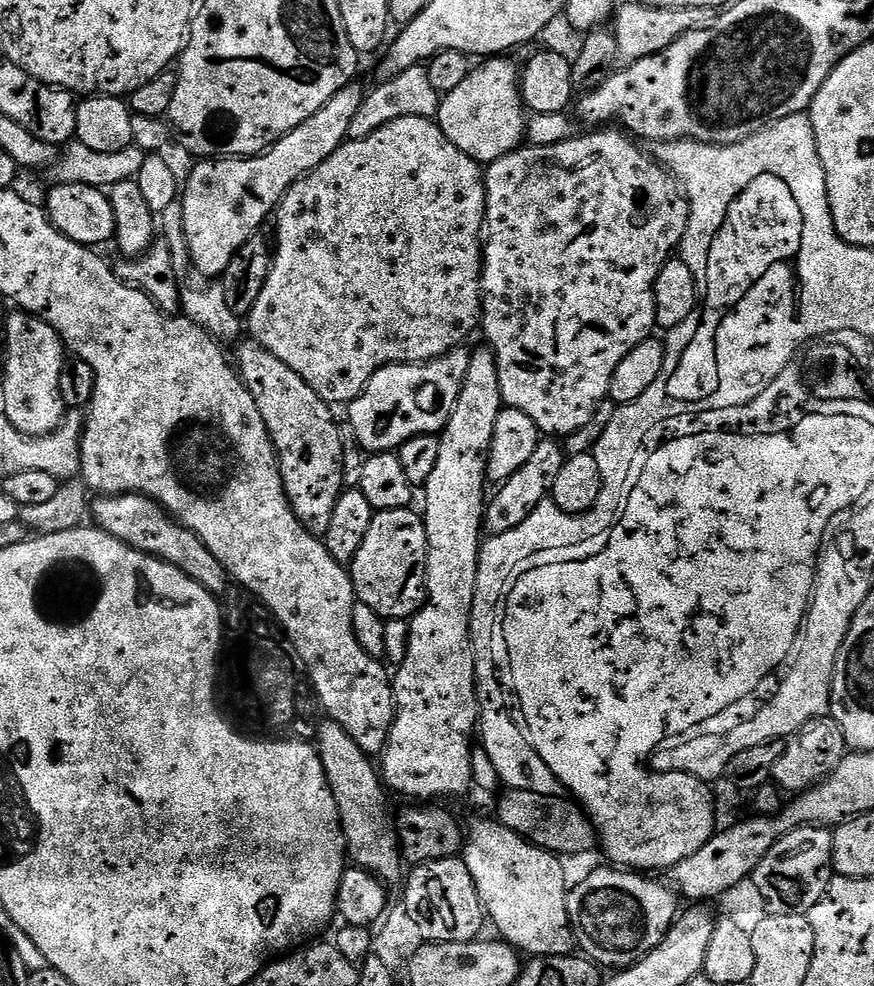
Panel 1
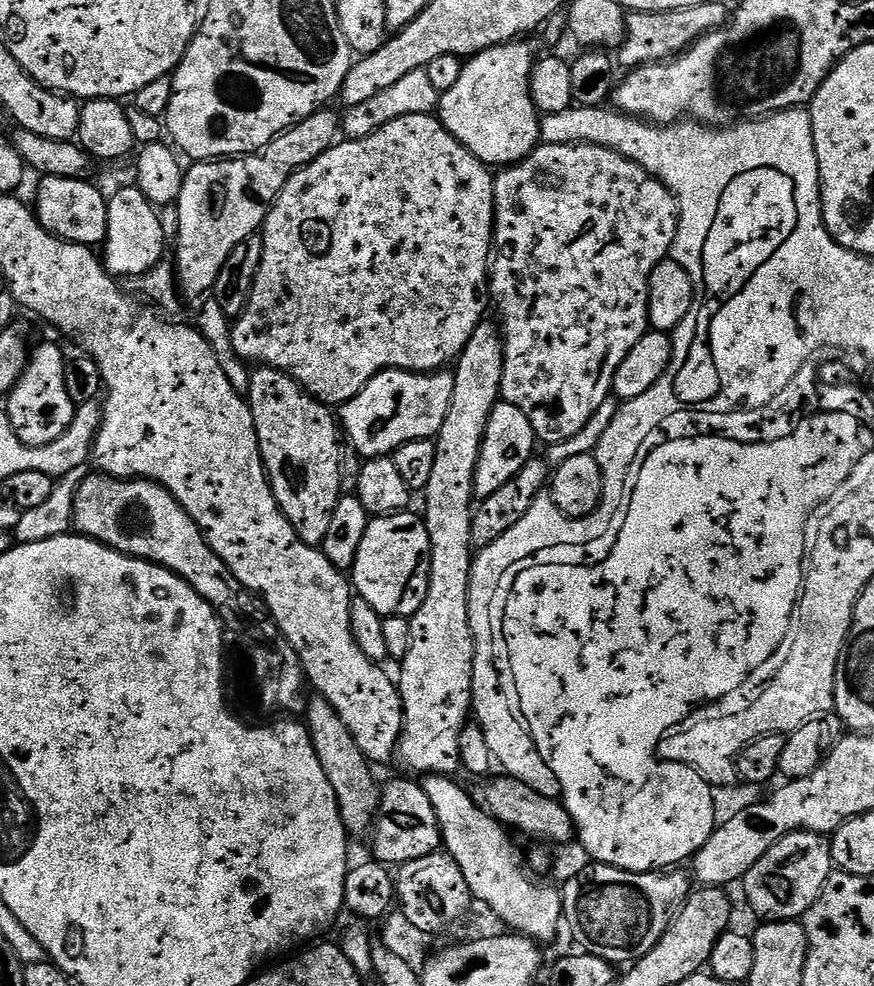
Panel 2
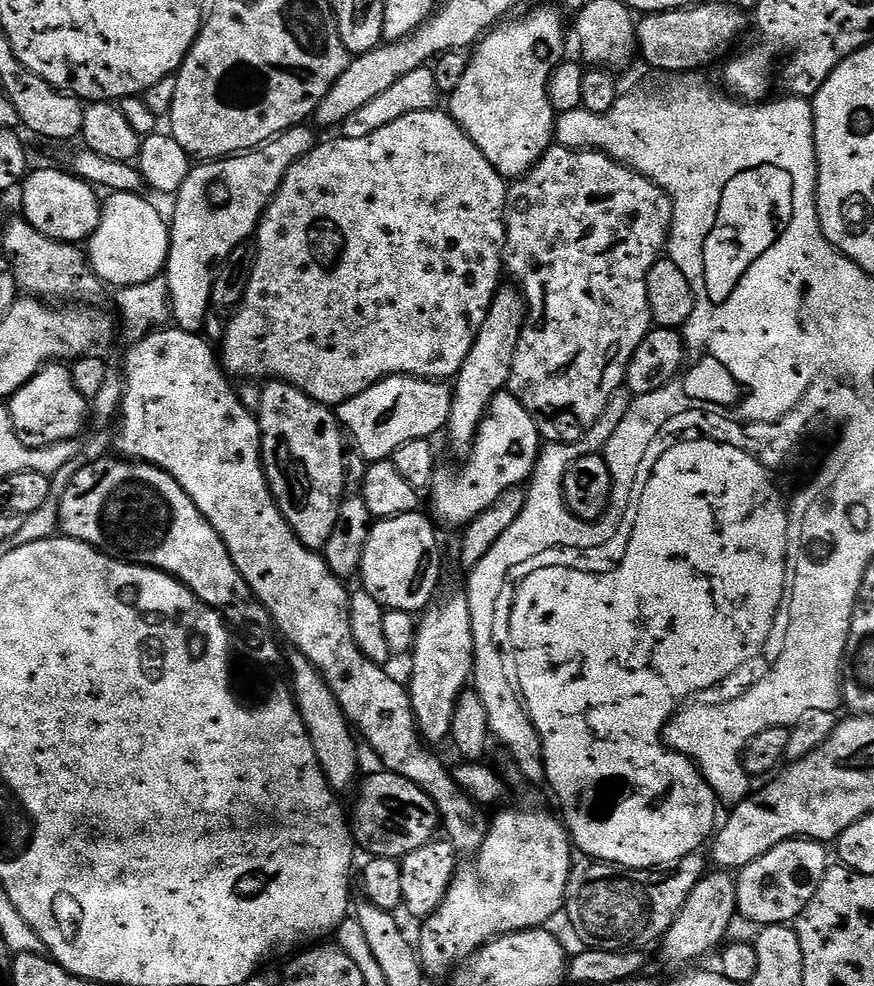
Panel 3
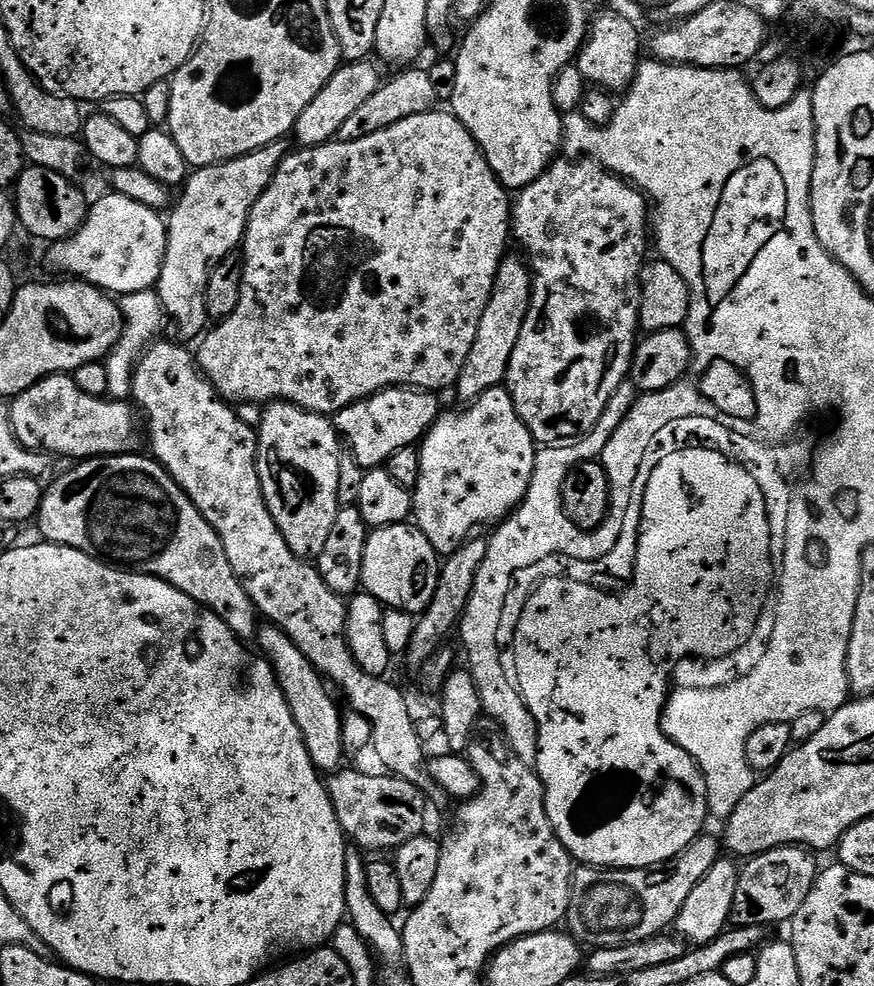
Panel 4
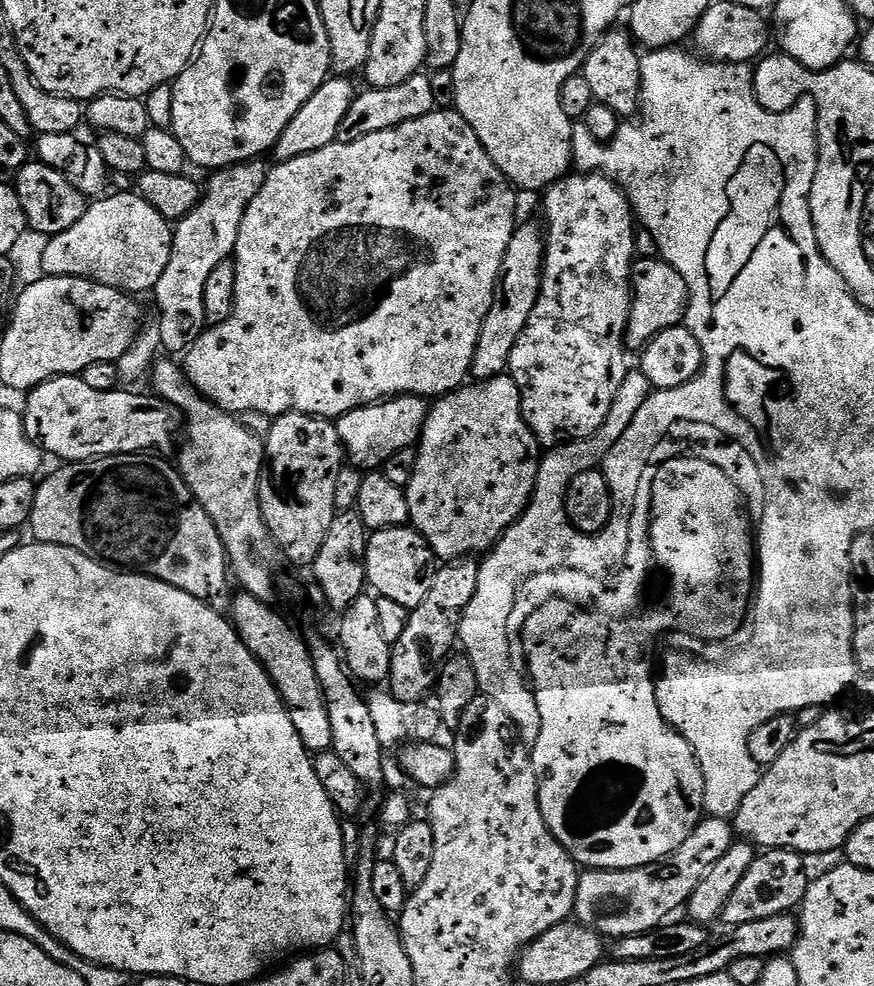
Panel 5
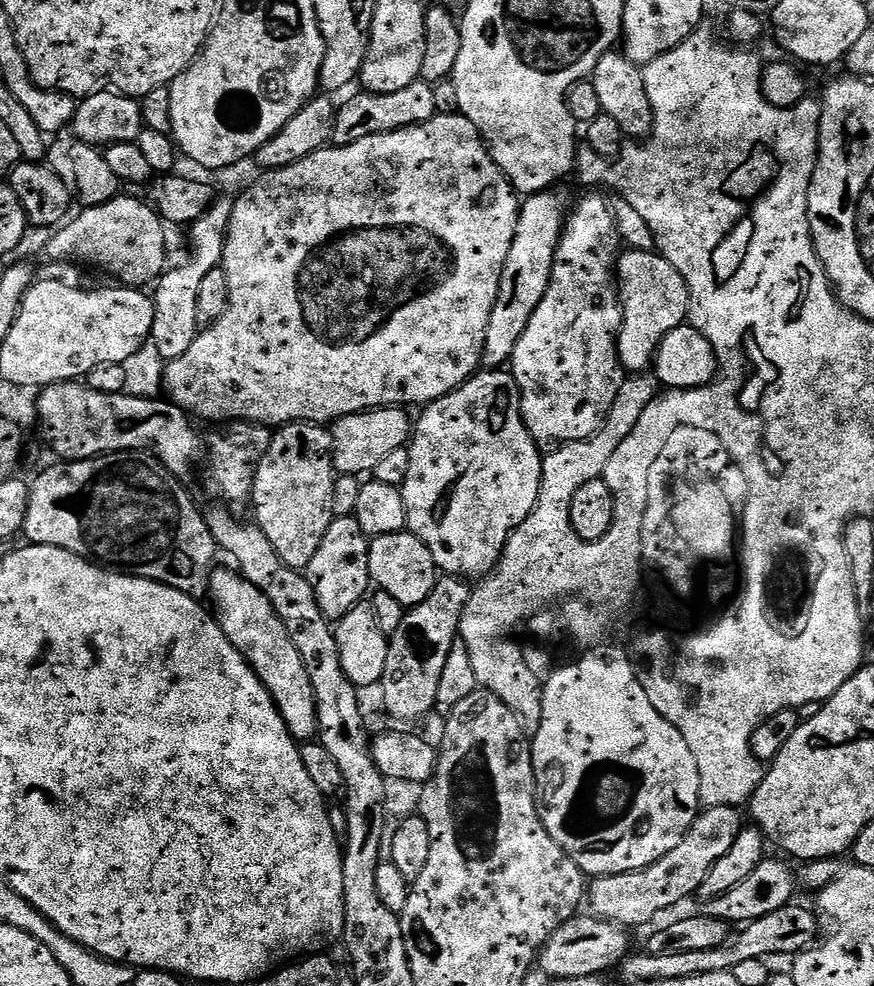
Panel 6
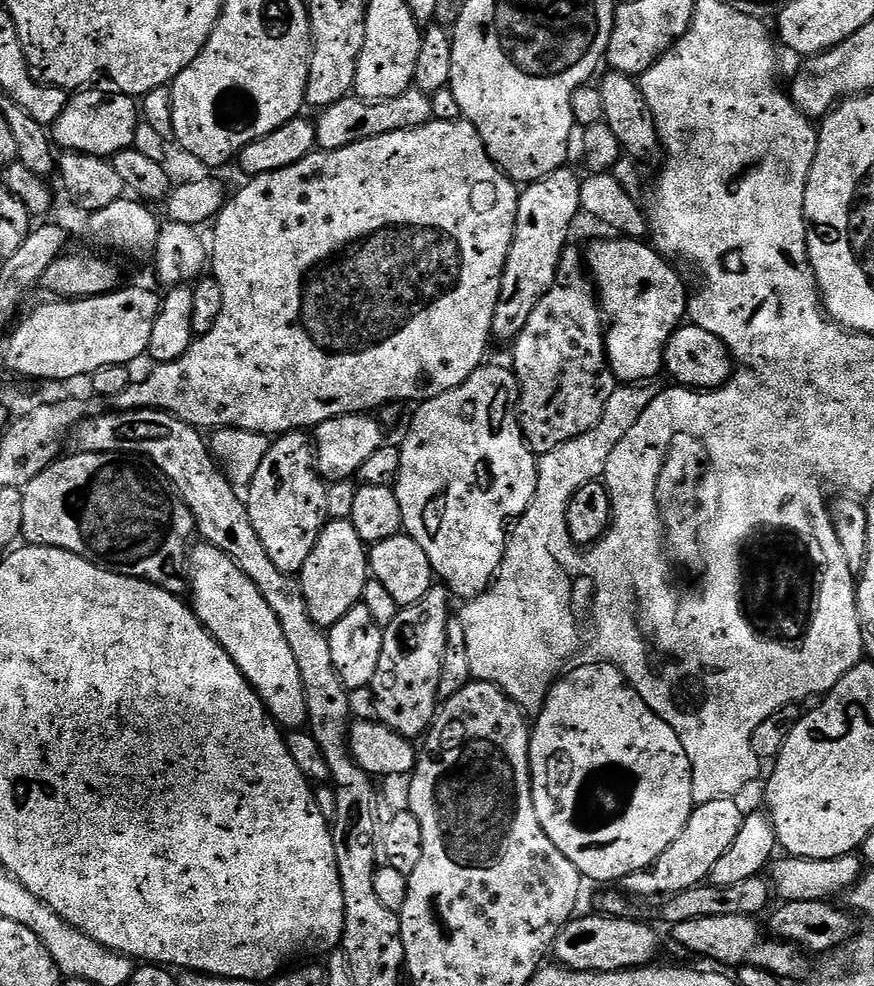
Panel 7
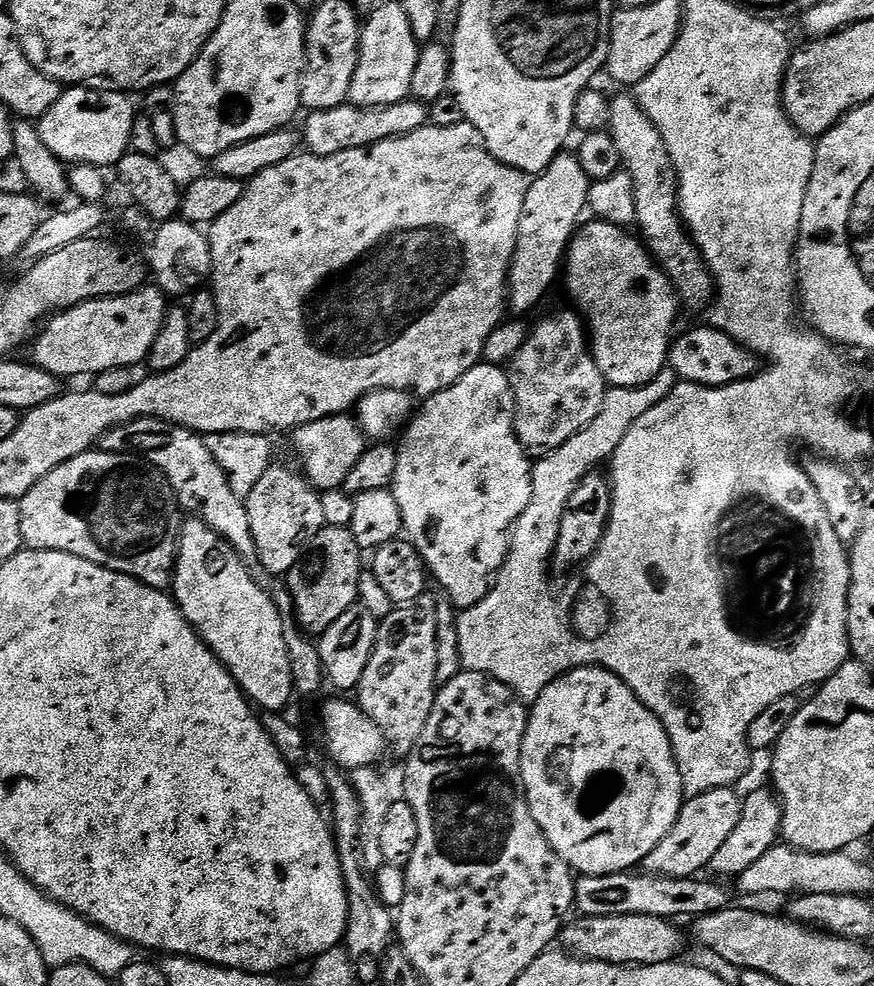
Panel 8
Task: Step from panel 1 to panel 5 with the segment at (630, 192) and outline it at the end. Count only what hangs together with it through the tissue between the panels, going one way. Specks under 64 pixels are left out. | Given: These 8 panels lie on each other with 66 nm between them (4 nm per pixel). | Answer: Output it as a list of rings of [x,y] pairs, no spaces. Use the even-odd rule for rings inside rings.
[[[575,174],[564,176],[558,182],[554,182],[543,193],[544,277],[538,294],[538,302],[530,314],[530,322],[526,322],[526,330],[522,330],[522,334],[510,354],[510,362],[508,363],[508,372],[520,391],[520,412],[524,415],[524,421],[528,423],[528,429],[535,436],[537,445],[548,450],[575,440],[584,440],[595,434],[603,422],[606,421],[606,416],[610,413],[611,406],[614,405],[615,394],[618,393],[618,388],[630,371],[630,364],[628,364],[630,352],[626,347],[626,337],[628,334],[628,319],[632,309],[632,269],[634,261],[637,259],[635,240],[638,221],[632,211],[630,202],[625,198],[623,190],[616,185],[615,180],[609,180],[603,174],[576,175],[580,176],[575,176]]]

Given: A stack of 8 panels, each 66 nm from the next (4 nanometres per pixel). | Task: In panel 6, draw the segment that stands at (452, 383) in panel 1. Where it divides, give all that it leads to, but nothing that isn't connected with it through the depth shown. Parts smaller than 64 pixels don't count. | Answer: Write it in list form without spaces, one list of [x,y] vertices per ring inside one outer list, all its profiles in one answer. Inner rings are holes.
[[[400,406],[373,408],[371,412],[359,412],[343,416],[331,425],[332,464],[341,476],[363,477],[371,474],[374,466],[391,454],[393,450],[409,443],[414,427],[413,417],[407,416]],[[365,472],[365,473],[364,473]]]

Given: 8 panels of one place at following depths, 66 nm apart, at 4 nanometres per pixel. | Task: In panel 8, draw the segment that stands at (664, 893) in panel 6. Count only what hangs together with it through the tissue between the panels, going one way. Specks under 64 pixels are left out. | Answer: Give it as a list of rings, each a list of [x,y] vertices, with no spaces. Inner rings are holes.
[[[735,787],[719,788],[685,799],[678,814],[678,822],[674,822],[670,834],[666,834],[666,838],[662,838],[658,846],[654,846],[652,853],[644,859],[643,867],[649,873],[670,878],[695,877],[703,873],[700,871],[711,865],[714,854],[722,850],[726,838],[734,834],[738,818],[742,818],[744,801],[741,793],[738,794],[736,791]]]

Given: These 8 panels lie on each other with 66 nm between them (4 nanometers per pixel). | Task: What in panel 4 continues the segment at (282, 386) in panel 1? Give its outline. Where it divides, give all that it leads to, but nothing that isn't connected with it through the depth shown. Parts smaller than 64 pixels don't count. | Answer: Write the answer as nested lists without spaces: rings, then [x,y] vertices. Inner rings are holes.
[[[277,400],[264,408],[256,446],[256,469],[262,494],[278,530],[282,530],[282,538],[286,538],[286,546],[290,546],[296,556],[309,562],[322,554],[334,526],[334,518],[338,518],[341,510],[338,502],[338,462],[341,451],[341,437],[335,423],[327,415],[308,412],[297,404],[289,404],[287,400]]]

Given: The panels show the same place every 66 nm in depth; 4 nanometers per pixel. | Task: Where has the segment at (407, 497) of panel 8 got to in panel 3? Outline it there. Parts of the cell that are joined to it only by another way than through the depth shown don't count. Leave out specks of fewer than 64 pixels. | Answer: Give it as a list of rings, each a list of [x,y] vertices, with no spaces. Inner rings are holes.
[[[499,392],[490,402],[478,426],[476,440],[472,443],[472,451],[467,453],[465,460],[468,461],[464,469],[457,476],[437,475],[433,479],[430,485],[431,519],[437,525],[449,524],[457,529],[468,525],[474,518],[478,518],[478,514],[482,514],[482,510],[494,506],[494,502],[498,502],[506,490],[521,487],[529,479],[541,447],[540,431],[532,415],[511,392]]]

